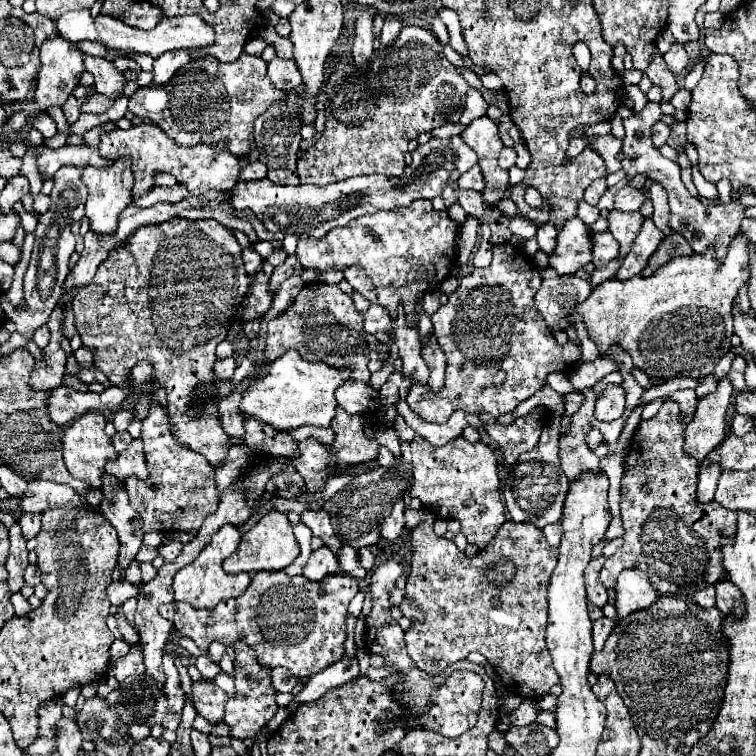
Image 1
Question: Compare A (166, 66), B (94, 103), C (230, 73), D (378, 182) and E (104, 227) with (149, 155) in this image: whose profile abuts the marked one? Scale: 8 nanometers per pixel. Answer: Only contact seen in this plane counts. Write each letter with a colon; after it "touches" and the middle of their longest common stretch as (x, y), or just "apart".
A: apart
B: apart
C: touches (186, 144)
D: touches (232, 186)
E: touches (131, 170)

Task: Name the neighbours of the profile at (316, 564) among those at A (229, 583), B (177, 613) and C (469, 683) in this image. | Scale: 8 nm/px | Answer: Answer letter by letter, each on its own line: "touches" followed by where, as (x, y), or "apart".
A: apart
B: touches (322, 578)
C: apart

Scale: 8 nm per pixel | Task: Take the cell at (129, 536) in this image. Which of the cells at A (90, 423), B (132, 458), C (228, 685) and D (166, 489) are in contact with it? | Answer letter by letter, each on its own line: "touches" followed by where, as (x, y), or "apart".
A: touches (101, 479)
B: touches (113, 475)
C: apart
D: touches (133, 507)

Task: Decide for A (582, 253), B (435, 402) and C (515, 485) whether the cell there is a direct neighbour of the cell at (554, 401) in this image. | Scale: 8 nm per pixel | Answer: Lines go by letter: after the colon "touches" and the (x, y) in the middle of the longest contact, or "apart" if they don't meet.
A: apart
B: touches (522, 402)
C: touches (563, 410)

